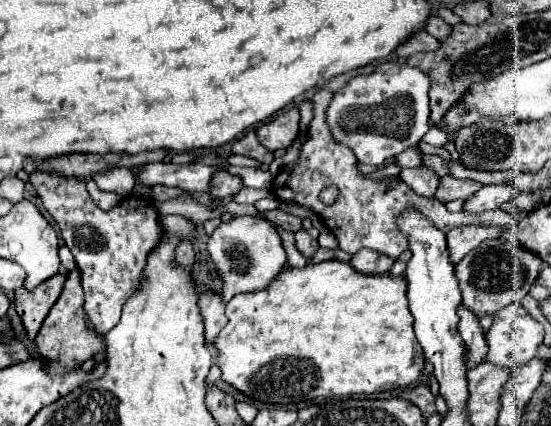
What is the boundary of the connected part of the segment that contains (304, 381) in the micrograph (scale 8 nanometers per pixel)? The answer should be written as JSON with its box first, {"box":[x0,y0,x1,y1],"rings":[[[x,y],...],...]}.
{"box":[213,261,423,405],"rings":[[[325,261],[319,265],[307,263],[301,269],[287,269],[279,275],[275,285],[269,289],[257,291],[257,293],[239,293],[227,303],[227,317],[229,323],[219,331],[219,337],[215,337],[213,347],[219,353],[217,365],[221,369],[221,379],[241,391],[243,395],[263,401],[263,403],[277,403],[277,405],[289,405],[299,401],[309,401],[317,397],[337,397],[337,395],[357,395],[357,393],[383,393],[393,391],[397,387],[407,387],[413,381],[419,379],[423,369],[423,353],[417,351],[417,337],[413,333],[413,317],[407,311],[407,281],[403,277],[389,277],[389,275],[361,275],[355,273],[355,269],[349,263],[341,261]]]}

